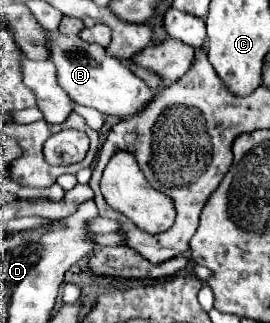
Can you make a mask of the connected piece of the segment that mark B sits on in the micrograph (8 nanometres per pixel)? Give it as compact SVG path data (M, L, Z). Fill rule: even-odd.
M43 30L43 34L49 60L57 68L57 82L73 102L95 108L101 114L125 120L139 112L155 96L155 92L147 88L141 78L133 76L133 72L127 66L123 66L119 60L113 60L113 56L105 54L103 46L89 44L79 36L63 36L59 30Z

